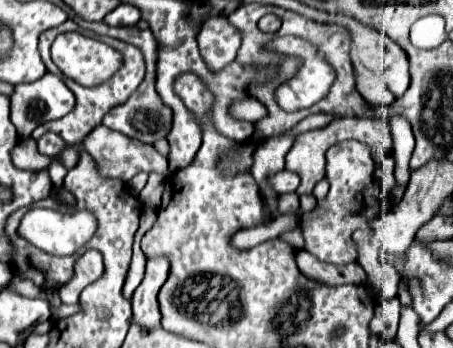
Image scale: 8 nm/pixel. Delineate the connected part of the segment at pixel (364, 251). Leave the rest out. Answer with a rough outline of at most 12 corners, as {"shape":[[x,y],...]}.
{"shape":[[357,230],[359,264],[373,292],[391,300],[399,290],[399,272],[379,258],[365,230]]}

